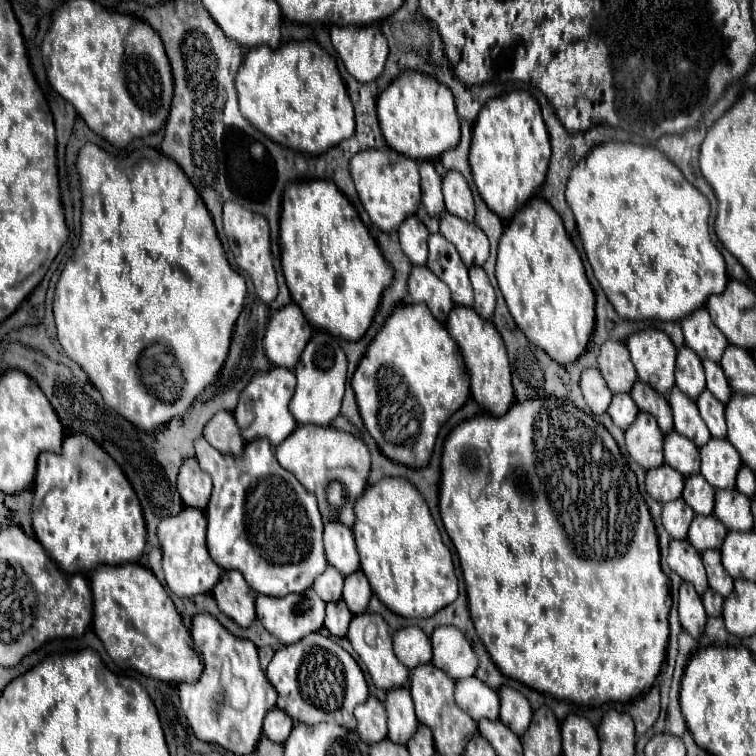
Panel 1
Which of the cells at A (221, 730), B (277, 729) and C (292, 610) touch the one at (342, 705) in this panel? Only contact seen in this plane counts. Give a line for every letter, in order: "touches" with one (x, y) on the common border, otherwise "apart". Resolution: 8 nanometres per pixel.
A: touches (272, 685)
B: touches (286, 713)
C: touches (299, 639)

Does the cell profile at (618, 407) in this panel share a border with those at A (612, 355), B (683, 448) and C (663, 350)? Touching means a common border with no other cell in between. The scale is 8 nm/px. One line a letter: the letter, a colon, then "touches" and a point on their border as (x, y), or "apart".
A: touches (621, 393)
B: apart
C: apart

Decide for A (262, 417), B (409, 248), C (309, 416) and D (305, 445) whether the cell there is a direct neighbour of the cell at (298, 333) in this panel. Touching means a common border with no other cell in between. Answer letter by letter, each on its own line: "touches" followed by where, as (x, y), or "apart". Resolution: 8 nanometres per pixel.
A: touches (282, 366)
B: apart
C: touches (304, 349)
D: apart

